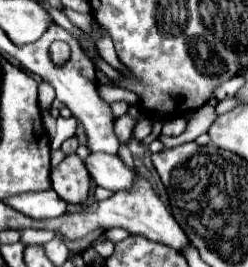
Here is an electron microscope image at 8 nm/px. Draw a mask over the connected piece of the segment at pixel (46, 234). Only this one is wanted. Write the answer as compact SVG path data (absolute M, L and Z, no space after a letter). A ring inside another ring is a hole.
M22 229L20 231L20 241L22 241L22 245L24 247L28 247L28 245L44 245L44 243L48 243L50 239L54 239L54 231L42 231L42 229Z

